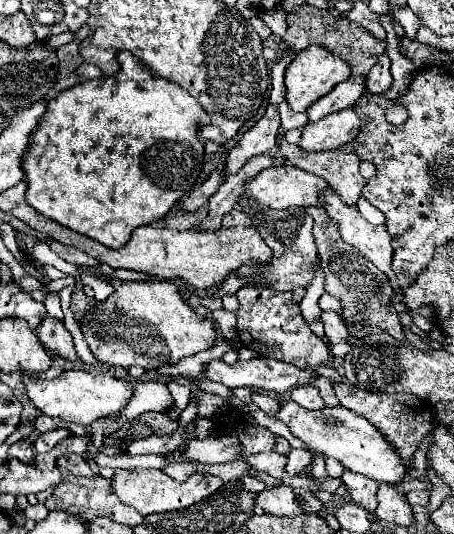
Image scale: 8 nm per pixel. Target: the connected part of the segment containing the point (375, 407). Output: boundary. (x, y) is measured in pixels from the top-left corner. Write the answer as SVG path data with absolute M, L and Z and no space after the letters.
M336 383L334 393L342 407L356 411L358 415L366 417L372 425L376 425L384 433L384 437L388 437L388 441L396 447L396 451L400 453L400 457L404 459L408 469L412 469L412 455L414 455L418 443L422 441L422 437L426 433L430 433L434 429L434 415L426 401L406 395L406 393L370 393L370 391L358 389L350 383Z

